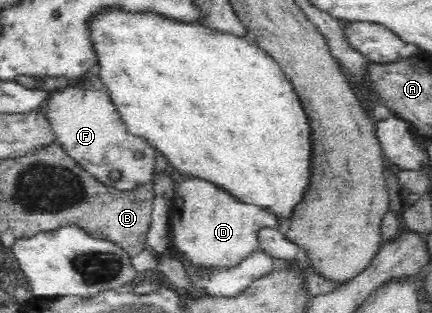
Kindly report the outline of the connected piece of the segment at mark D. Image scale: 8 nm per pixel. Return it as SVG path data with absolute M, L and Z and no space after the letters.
M191 177L176 184L173 213L170 216L171 251L186 256L197 268L232 268L257 250L260 229L284 229L285 226L281 218L267 208L239 201L208 180Z

